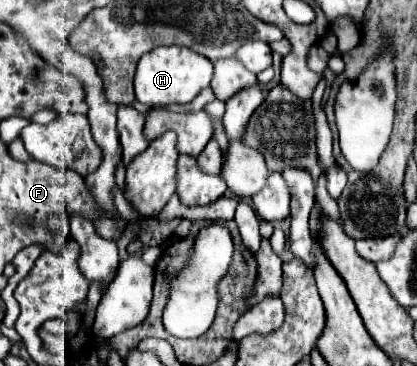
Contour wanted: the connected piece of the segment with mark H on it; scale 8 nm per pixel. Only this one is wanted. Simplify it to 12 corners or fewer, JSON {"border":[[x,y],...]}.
{"border":[[179,46],[147,52],[135,96],[149,106],[191,102],[213,78],[205,56]]}

